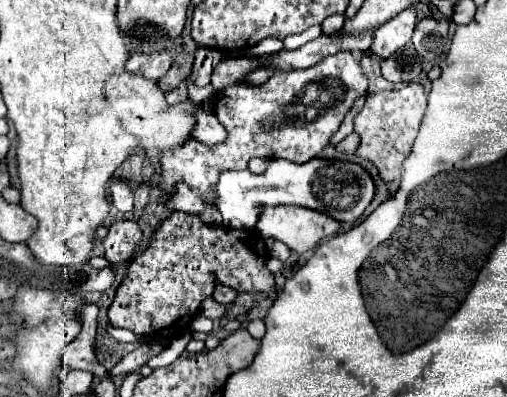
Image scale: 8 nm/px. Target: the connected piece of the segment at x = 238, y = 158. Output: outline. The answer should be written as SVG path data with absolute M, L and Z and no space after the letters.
M349 51L329 55L309 69L275 73L263 85L243 81L229 89L215 91L213 113L221 125L225 125L229 137L221 141L221 145L201 145L191 139L177 149L161 151L161 177L157 187L173 195L177 185L185 183L197 193L207 193L217 185L217 177L225 169L245 169L253 157L305 163L329 145L329 139L339 131L345 113L351 109L351 103L365 91L367 77Z

